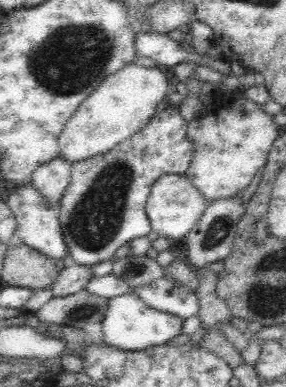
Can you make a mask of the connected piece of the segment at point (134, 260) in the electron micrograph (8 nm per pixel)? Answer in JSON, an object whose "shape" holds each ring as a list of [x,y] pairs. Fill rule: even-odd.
{"shape":[[[131,255],[113,261],[112,273],[132,289],[143,287],[162,277],[162,265],[147,255]]]}

